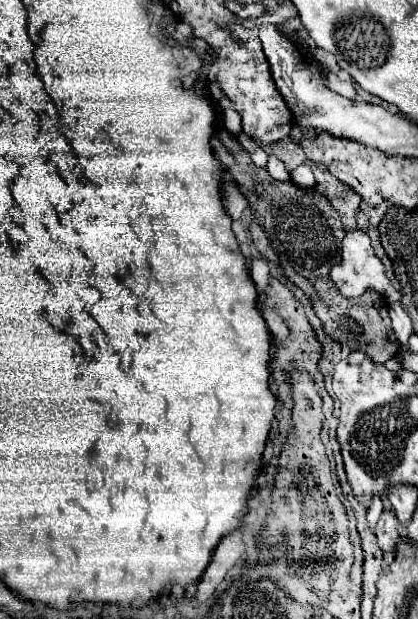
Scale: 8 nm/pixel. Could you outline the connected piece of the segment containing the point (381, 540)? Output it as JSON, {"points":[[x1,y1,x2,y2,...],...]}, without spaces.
{"points":[[384,509,384,513,380,515,378,525,374,527,376,537,378,537,378,545,382,551,386,553,394,553,396,551,396,541,400,539,400,525,398,519,394,517,394,513,390,509]]}

